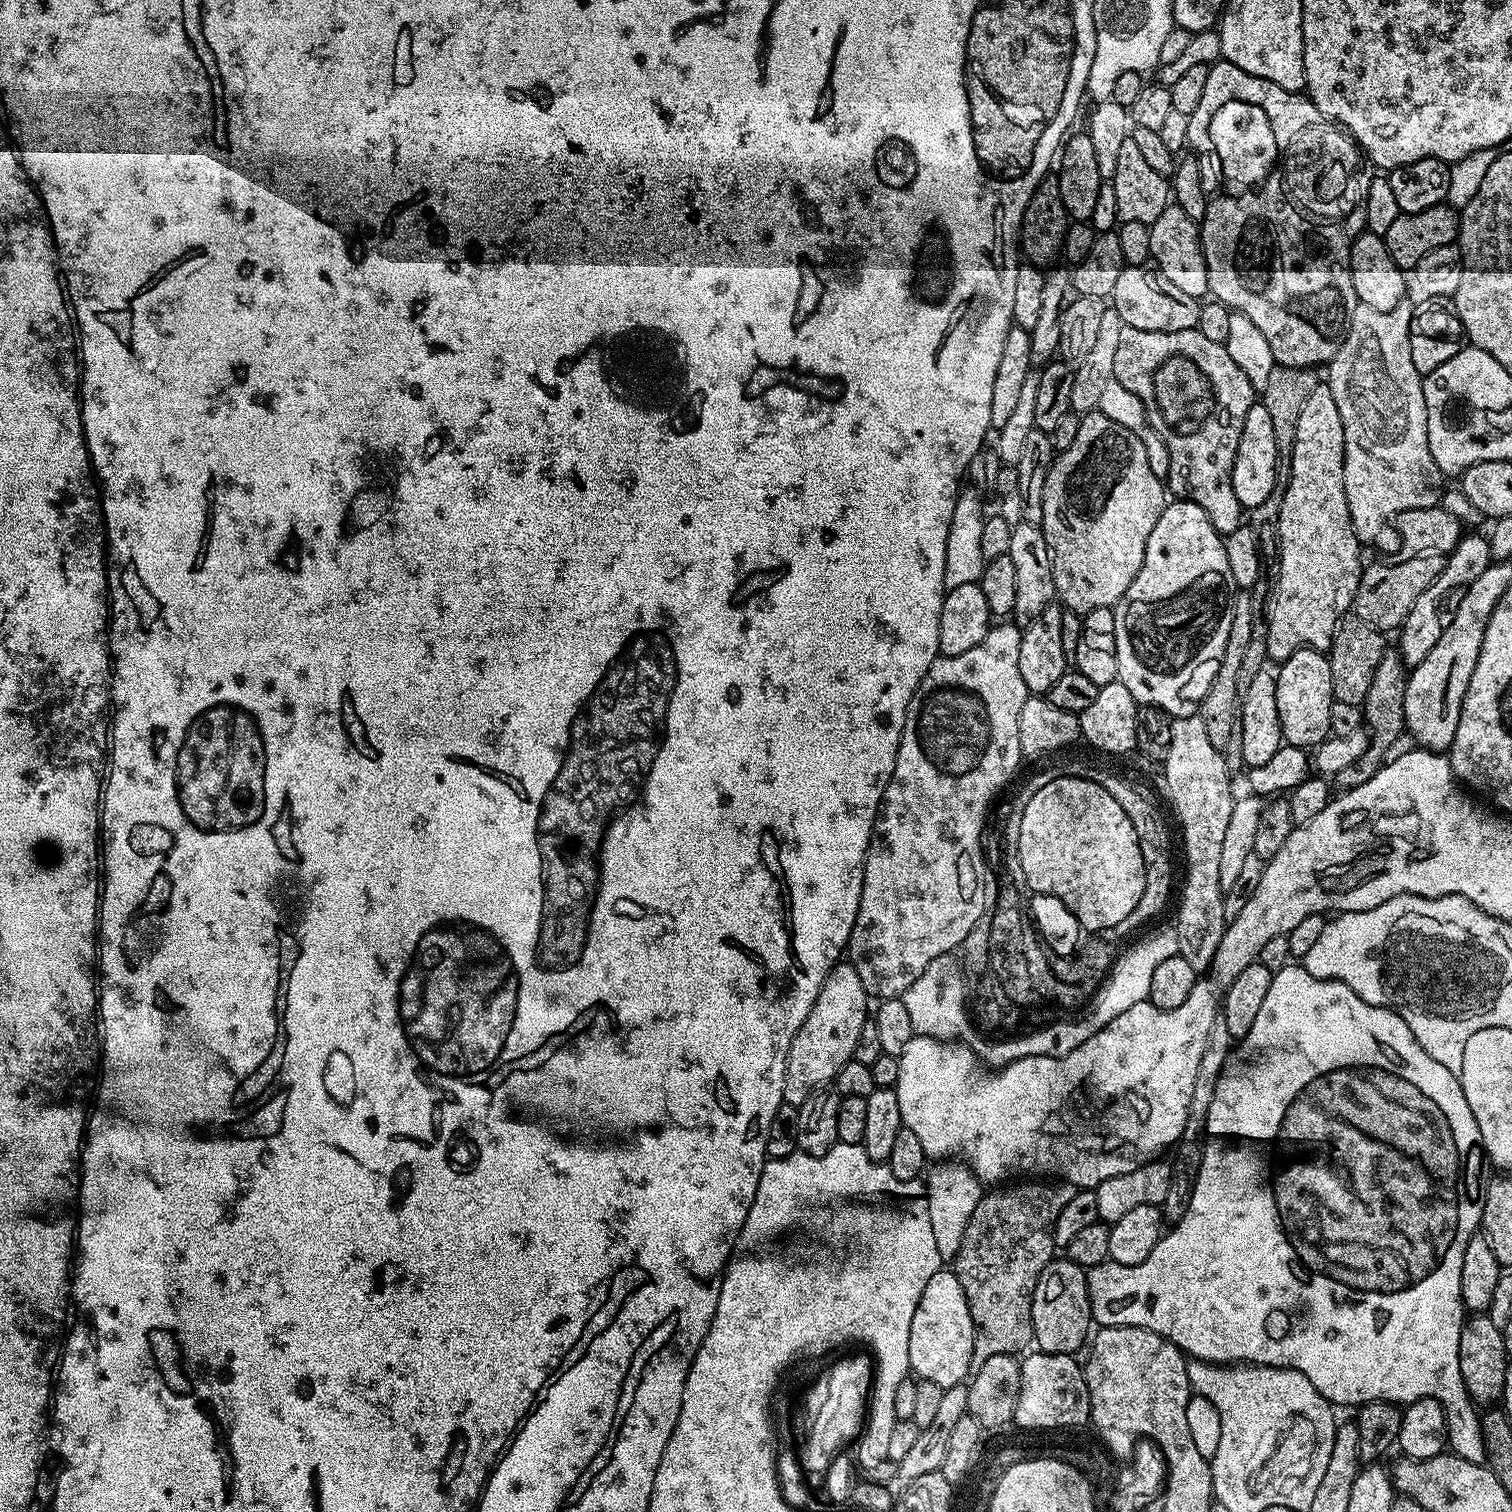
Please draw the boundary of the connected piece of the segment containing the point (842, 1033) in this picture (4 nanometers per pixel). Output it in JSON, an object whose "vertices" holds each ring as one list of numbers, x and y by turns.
{"vertices":[[840,962,824,979,822,990,806,1018,806,1022,798,1030,794,1042,790,1046,790,1054,784,1071,784,1103,800,1105,804,1099,812,1095,827,1082,835,1081,838,1070,847,1060,853,1059,858,1042,858,1034,862,1034,862,1026,870,1016,870,997,864,991,862,978,853,970,851,963]]}

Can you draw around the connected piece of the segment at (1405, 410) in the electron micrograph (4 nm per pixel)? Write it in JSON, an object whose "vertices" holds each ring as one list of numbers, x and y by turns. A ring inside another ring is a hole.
{"vertices":[[1405,302,1394,306,1394,310,1374,310,1371,306,1357,303,1352,311,1352,321,1348,327,1346,338,1338,350,1338,354,1327,365,1328,377,1326,383,1330,394,1334,394,1334,402,1338,405,1338,414,1342,414,1342,430,1344,431,1344,489,1346,490,1346,502,1350,510,1352,528,1356,531,1356,537,1361,545,1373,544,1380,552,1400,551,1400,535,1395,526,1390,526,1390,521,1400,512,1414,510,1415,508,1434,508,1441,503,1440,491,1446,483,1445,477,1440,471,1438,462,1434,462,1434,454,1430,454,1430,442,1426,430,1426,398,1424,397,1424,381,1422,373,1414,366,1414,358,1410,358,1410,322,1412,321,1411,303]]}

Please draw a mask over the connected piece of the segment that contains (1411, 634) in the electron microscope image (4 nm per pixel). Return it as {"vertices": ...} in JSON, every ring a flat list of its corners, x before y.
{"vertices":[[1461,535,1458,546,1454,551,1447,553,1442,574,1438,574,1438,578,1434,578,1434,582,1430,582,1430,586,1422,590,1418,602,1410,606,1410,614,1406,614,1404,623,1398,629,1400,635,1398,651,1405,669,1416,668,1418,662,1422,662,1422,658,1426,658,1430,650,1434,650,1438,638,1442,638,1446,623,1446,608,1444,612,1443,604,1447,602,1448,596,1455,597,1461,590,1467,588,1468,584,1474,582,1474,578,1478,578,1478,574,1482,574,1482,570,1486,570,1491,563,1493,563,1492,551,1488,545,1487,535]]}

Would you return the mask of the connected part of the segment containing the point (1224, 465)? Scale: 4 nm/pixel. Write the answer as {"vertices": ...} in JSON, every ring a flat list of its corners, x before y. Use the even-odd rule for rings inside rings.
{"vertices":[[1124,327,1118,337,1118,350,1114,354,1112,378,1122,382,1126,390,1138,394,1150,426,1154,426,1162,442,1166,442,1166,450,1170,454,1167,491,1177,500,1189,500,1202,506,1202,510,1206,510,1206,518,1210,518,1214,530,1221,536,1228,536,1238,530,1245,519,1246,510,1234,494,1232,471,1234,458,1238,454,1238,438,1242,438,1246,414,1257,399,1258,392,1253,388,1250,378,1238,370,1238,362,1230,358,1227,347,1218,342,1210,342,1210,338,1206,338,1206,334,1202,334,1197,327,1173,332]]}

